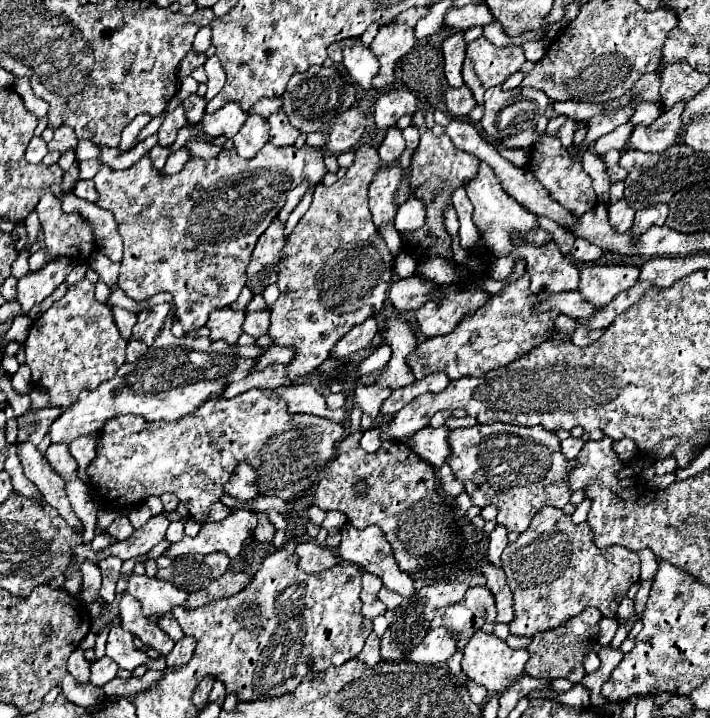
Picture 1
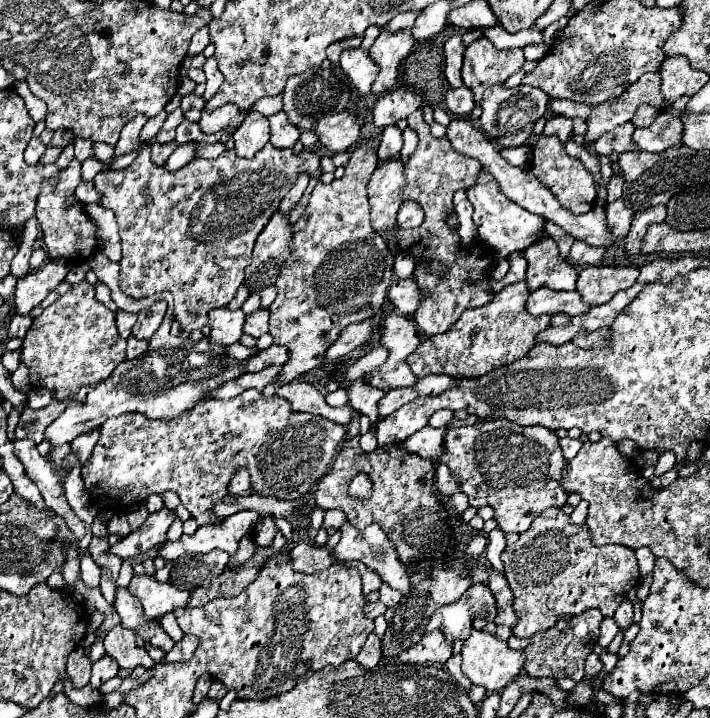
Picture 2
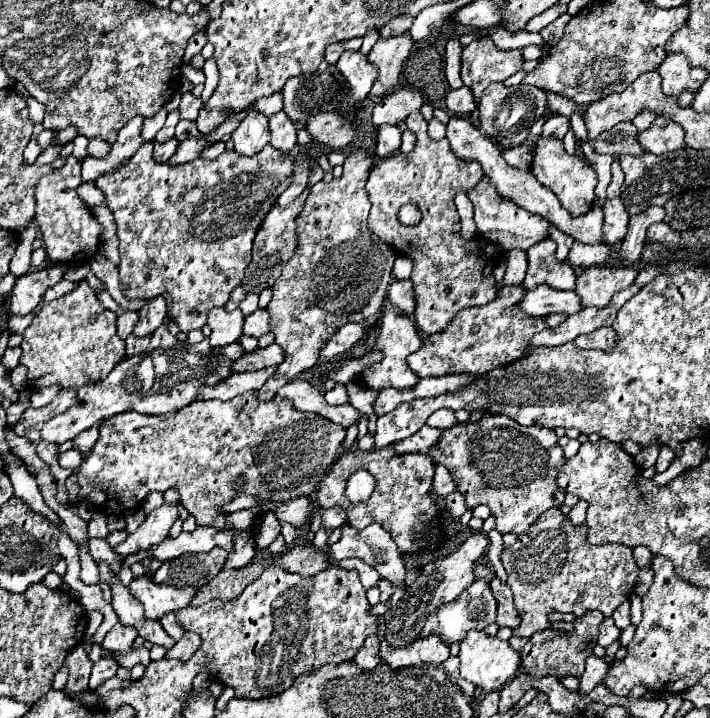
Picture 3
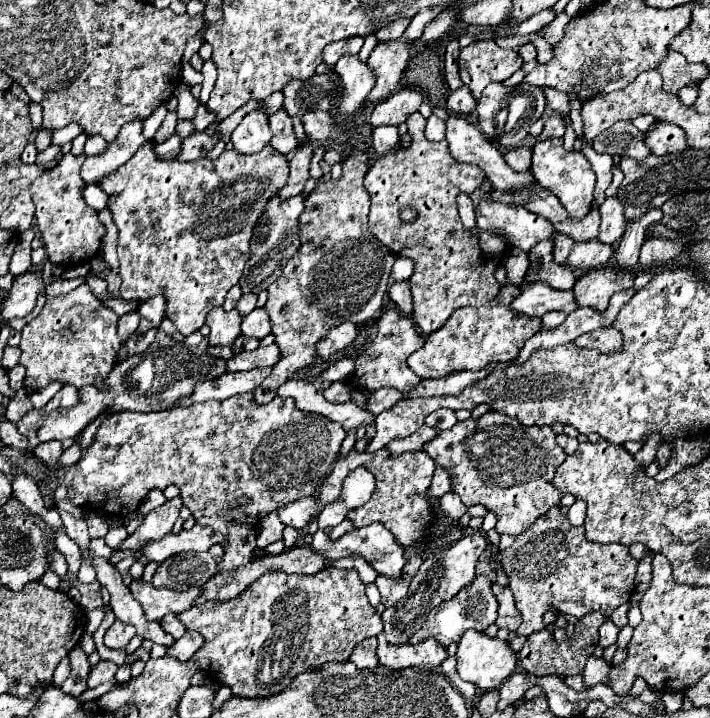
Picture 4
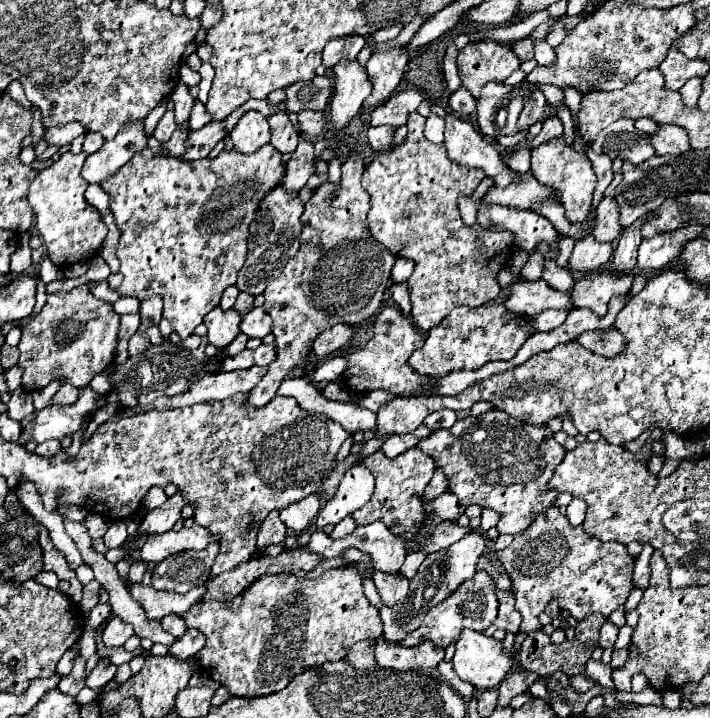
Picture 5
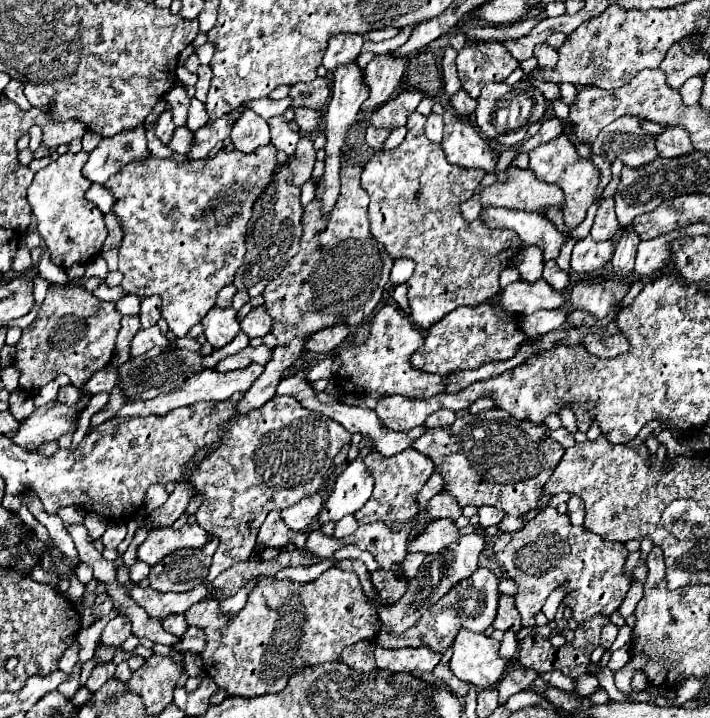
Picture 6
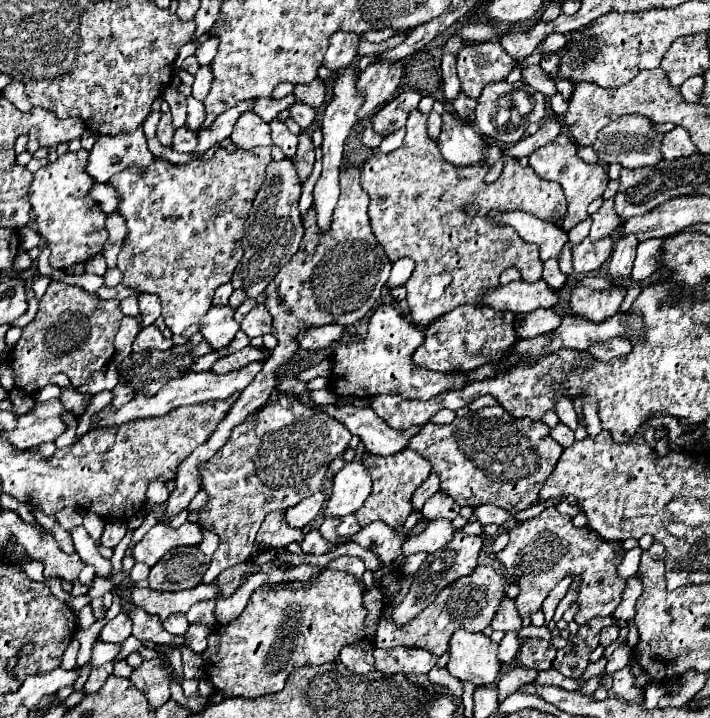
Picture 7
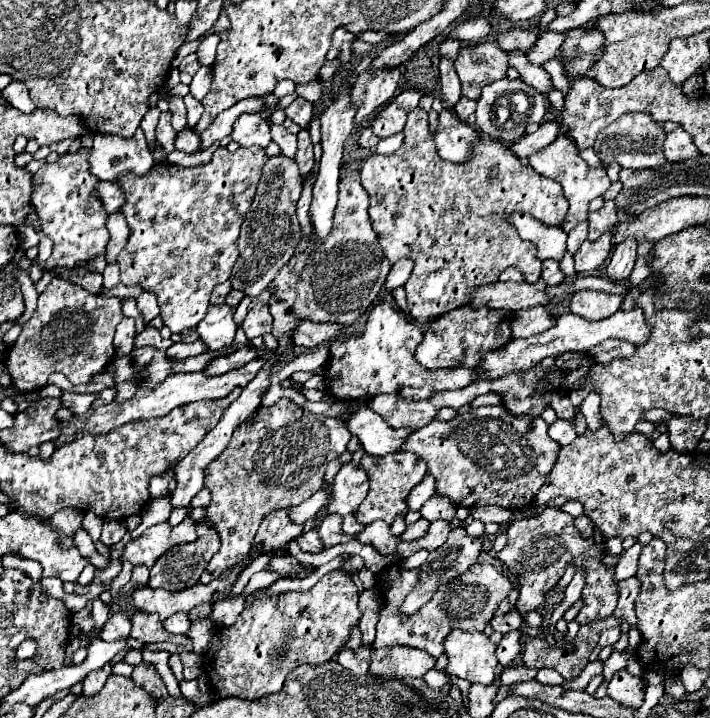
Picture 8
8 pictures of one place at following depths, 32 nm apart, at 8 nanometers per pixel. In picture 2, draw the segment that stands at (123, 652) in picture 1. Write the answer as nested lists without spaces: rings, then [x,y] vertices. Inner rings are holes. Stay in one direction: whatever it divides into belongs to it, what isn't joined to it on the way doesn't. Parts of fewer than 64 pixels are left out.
[[[122,624],[114,626],[106,638],[104,638],[104,648],[106,654],[112,656],[120,668],[136,668],[136,666],[144,666],[150,668],[154,664],[154,660],[150,658],[145,648],[136,648],[134,644],[134,630],[124,628]]]

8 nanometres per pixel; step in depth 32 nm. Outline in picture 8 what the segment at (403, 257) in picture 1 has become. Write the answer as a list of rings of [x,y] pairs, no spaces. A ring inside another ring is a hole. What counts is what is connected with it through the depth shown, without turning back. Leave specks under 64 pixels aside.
[[[408,258],[398,260],[398,262],[392,266],[392,270],[390,270],[390,274],[388,274],[386,282],[384,282],[384,288],[386,288],[388,292],[392,292],[394,288],[404,286],[406,280],[408,280],[408,276],[410,276],[410,272],[412,272],[412,260],[408,260]]]

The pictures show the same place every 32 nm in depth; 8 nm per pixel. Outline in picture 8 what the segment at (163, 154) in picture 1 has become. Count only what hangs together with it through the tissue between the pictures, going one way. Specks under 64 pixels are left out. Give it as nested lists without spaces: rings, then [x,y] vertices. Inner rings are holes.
[[[184,128],[184,132],[176,134],[176,150],[182,152],[198,152],[200,150],[200,136],[196,136],[190,128]]]

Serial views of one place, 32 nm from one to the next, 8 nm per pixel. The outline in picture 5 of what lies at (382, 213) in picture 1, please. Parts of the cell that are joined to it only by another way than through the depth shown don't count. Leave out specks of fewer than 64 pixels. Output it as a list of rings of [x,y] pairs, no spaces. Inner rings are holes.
[[[412,112],[412,116],[408,116],[406,140],[392,150],[376,154],[376,158],[366,166],[362,174],[362,186],[370,194],[370,234],[382,242],[392,256],[410,258],[416,262],[414,274],[408,282],[412,320],[420,330],[428,332],[440,324],[440,320],[444,320],[444,316],[448,316],[448,312],[452,312],[456,306],[480,306],[498,296],[498,272],[508,266],[508,248],[514,248],[516,242],[512,232],[496,232],[482,228],[478,222],[472,226],[462,222],[458,212],[458,198],[472,196],[474,188],[482,182],[484,172],[452,164],[442,144],[432,144],[424,138],[424,122],[426,118],[418,112]]]

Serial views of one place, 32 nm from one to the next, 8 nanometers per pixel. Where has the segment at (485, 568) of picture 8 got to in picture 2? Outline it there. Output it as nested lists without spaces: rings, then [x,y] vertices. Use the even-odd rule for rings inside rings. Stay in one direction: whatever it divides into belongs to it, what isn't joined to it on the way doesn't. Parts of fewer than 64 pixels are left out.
[[[482,582],[472,584],[460,600],[440,606],[426,624],[426,634],[440,630],[448,642],[466,640],[470,630],[482,630],[496,618],[496,600]]]

